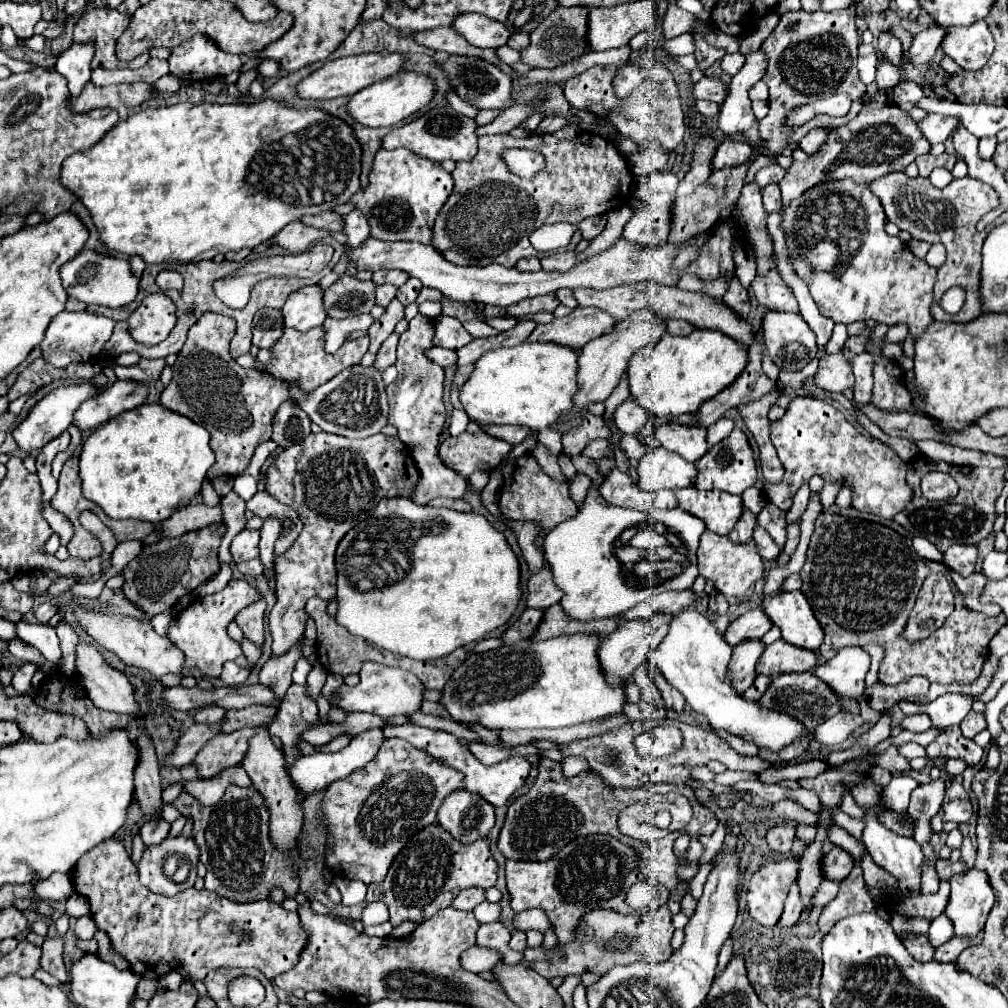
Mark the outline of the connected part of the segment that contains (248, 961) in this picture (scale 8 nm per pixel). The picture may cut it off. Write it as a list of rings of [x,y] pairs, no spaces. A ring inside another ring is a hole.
[[[109,838],[89,850],[85,856],[77,860],[75,866],[75,880],[73,888],[89,900],[91,916],[95,924],[109,934],[109,940],[129,964],[131,970],[145,976],[145,978],[161,978],[171,970],[179,970],[183,980],[203,980],[209,970],[225,966],[225,968],[257,968],[269,980],[277,974],[287,972],[289,968],[297,966],[301,952],[309,942],[307,930],[301,926],[299,914],[285,910],[281,904],[273,902],[249,902],[237,904],[223,896],[217,896],[209,890],[187,888],[185,892],[169,898],[153,894],[139,882],[139,874],[131,864],[121,840]]]

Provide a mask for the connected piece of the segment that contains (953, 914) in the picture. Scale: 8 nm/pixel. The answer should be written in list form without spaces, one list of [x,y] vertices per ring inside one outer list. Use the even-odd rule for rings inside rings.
[[[969,868],[951,878],[951,900],[945,914],[955,924],[955,936],[975,936],[993,908],[993,888],[987,872]]]

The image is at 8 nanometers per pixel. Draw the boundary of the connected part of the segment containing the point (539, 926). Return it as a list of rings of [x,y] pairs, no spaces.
[[[533,908],[529,912],[519,912],[513,922],[515,922],[515,928],[523,930],[523,932],[527,932],[527,930],[539,930],[541,934],[545,934],[551,928],[545,912],[537,910],[537,908]]]

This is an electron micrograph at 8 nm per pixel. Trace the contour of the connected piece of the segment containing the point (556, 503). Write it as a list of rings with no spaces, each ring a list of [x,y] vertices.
[[[521,456],[515,460],[509,460],[503,466],[503,492],[499,498],[499,510],[503,516],[511,520],[537,520],[543,524],[543,528],[549,532],[559,522],[571,518],[577,514],[577,506],[569,498],[567,482],[559,484],[553,482],[535,462],[533,456]]]

